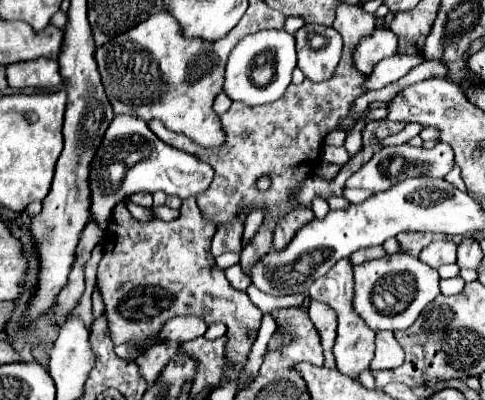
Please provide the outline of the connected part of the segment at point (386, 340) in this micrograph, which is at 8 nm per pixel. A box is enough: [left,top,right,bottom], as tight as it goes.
[370,331,404,369]

